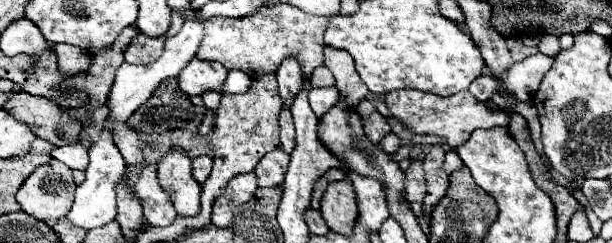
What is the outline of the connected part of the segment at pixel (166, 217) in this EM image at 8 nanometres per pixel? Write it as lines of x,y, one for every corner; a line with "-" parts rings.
145,166
143,172
139,174
139,180
133,186
135,194
141,198
143,204
143,214
145,222
151,226
169,226
177,212
173,208
173,202
169,194
161,188
157,180
157,168
155,166

